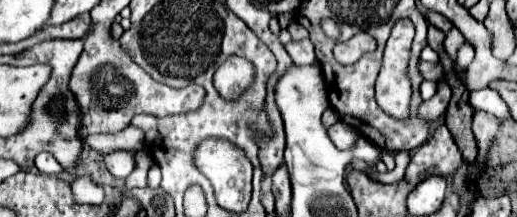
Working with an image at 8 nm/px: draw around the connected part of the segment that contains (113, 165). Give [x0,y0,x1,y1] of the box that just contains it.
[103,151,135,179]

